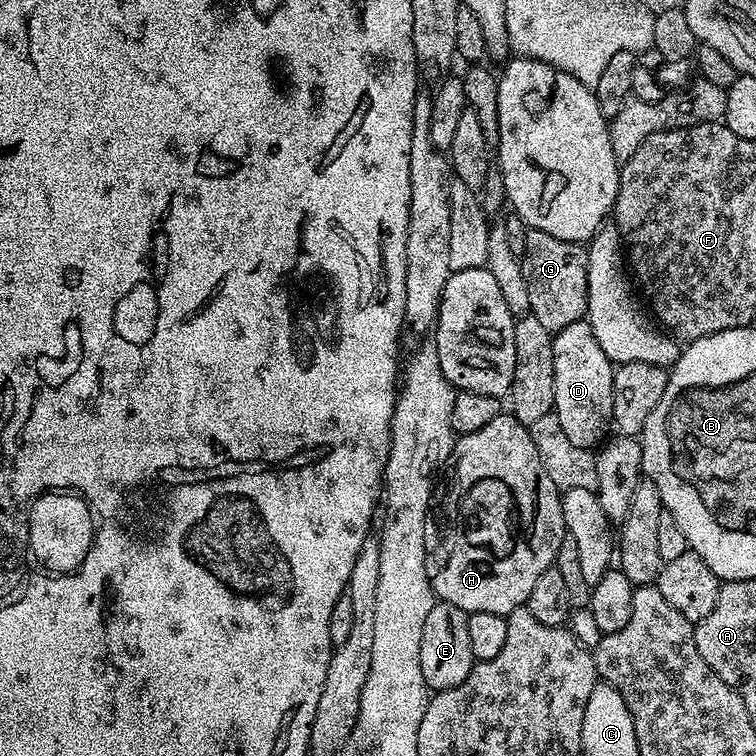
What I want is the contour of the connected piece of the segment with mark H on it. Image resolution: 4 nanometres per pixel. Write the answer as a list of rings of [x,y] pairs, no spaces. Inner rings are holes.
[[[511,414],[496,416],[487,426],[482,426],[482,430],[460,436],[453,443],[451,458],[460,460],[458,491],[464,533],[454,545],[456,556],[452,556],[452,564],[431,577],[432,591],[443,603],[458,606],[466,613],[485,612],[507,617],[515,608],[527,605],[530,590],[534,590],[534,582],[538,582],[542,570],[556,563],[558,546],[562,546],[566,535],[561,489],[550,482],[542,458],[538,458],[529,425],[518,422],[518,418]]]

